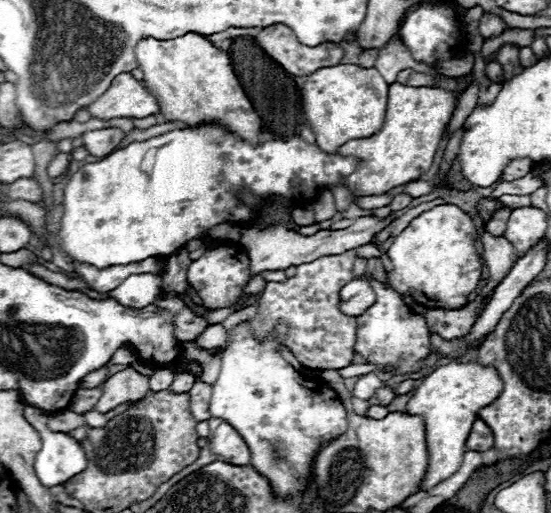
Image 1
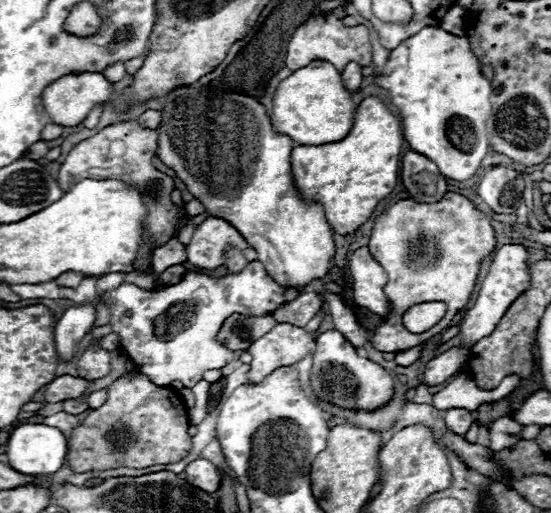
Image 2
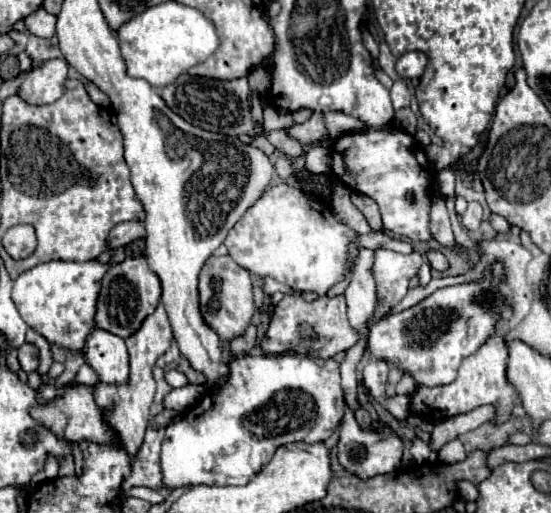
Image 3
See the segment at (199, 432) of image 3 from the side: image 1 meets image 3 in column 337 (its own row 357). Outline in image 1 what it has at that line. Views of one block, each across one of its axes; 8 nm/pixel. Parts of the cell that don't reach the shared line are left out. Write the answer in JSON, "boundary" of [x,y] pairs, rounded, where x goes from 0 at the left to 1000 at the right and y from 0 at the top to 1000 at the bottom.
{"boundary":[[[675,546],[679,569],[682,569],[682,589],[646,620],[650,632],[650,663],[646,663],[646,690],[653,690],[664,706],[686,710],[686,713],[704,713],[704,710],[722,710],[733,702],[733,725],[755,725],[762,710],[770,713],[770,702],[784,690],[784,671],[780,671],[780,647],[766,616],[748,612],[744,600],[733,593],[730,577],[711,565],[708,558],[697,558],[682,546]]]}

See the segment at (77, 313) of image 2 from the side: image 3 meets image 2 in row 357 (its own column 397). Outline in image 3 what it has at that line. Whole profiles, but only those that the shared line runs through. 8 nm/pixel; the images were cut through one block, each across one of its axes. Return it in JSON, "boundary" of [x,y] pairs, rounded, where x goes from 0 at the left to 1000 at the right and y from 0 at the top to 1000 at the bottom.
{"boundary":[[[737,101],[719,121],[719,140],[726,152],[762,152],[770,133],[777,125],[777,113],[766,101]]]}

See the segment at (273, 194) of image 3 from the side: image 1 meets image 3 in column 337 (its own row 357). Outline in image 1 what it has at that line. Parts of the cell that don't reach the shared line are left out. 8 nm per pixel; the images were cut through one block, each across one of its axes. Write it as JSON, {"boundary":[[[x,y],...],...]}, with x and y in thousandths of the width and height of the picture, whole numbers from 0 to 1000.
{"boundary":[[[436,628],[414,647],[414,674],[399,686],[399,729],[385,749],[381,811],[421,827],[454,873],[454,908],[497,943],[508,967],[548,963],[570,881],[588,858],[610,854],[632,834],[628,795],[613,768],[584,745],[555,752],[555,733],[537,725],[508,690],[523,635],[501,632],[501,659],[468,667],[454,628]]]}

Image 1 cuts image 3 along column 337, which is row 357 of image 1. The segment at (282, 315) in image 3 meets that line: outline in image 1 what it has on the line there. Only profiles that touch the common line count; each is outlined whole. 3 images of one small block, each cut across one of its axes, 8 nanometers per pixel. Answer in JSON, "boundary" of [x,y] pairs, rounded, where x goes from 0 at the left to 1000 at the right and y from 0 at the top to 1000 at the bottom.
{"boundary":[[[642,487],[621,495],[581,499],[570,511],[537,519],[537,534],[519,550],[486,550],[468,581],[465,620],[457,628],[461,651],[479,655],[494,643],[505,620],[515,620],[526,635],[519,655],[519,678],[566,721],[617,721],[639,710],[646,671],[646,620],[621,612],[617,561],[642,542]]]}

